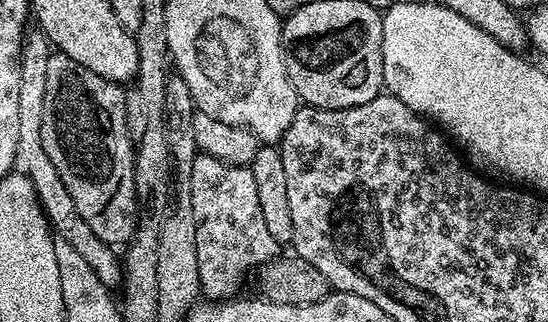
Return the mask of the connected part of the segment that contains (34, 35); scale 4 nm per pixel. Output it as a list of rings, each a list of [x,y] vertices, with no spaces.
[[[33,30],[25,37],[25,45],[21,48],[21,65],[19,66],[19,146],[17,147],[18,169],[22,168],[24,175],[35,186],[37,196],[41,199],[41,208],[49,220],[50,229],[60,239],[71,242],[75,246],[75,251],[89,263],[99,274],[99,282],[111,290],[116,289],[123,280],[123,260],[115,253],[114,245],[105,244],[83,222],[83,217],[79,210],[75,210],[75,201],[71,199],[71,194],[67,194],[67,186],[63,186],[63,178],[59,178],[59,170],[47,158],[47,150],[43,150],[43,98],[47,95],[47,62],[51,55],[51,45],[45,33],[40,30]]]

